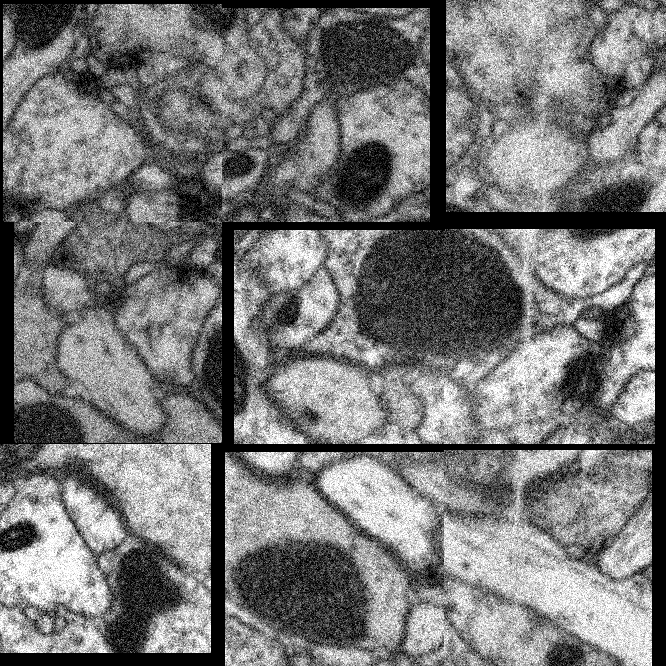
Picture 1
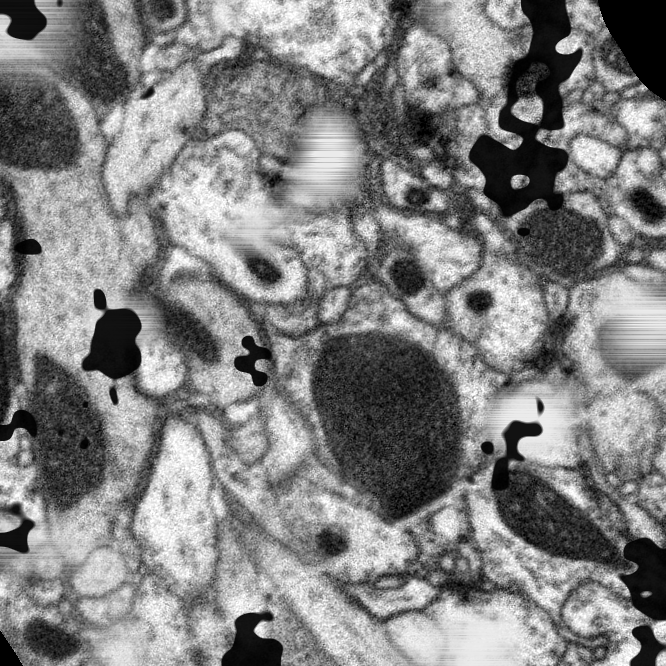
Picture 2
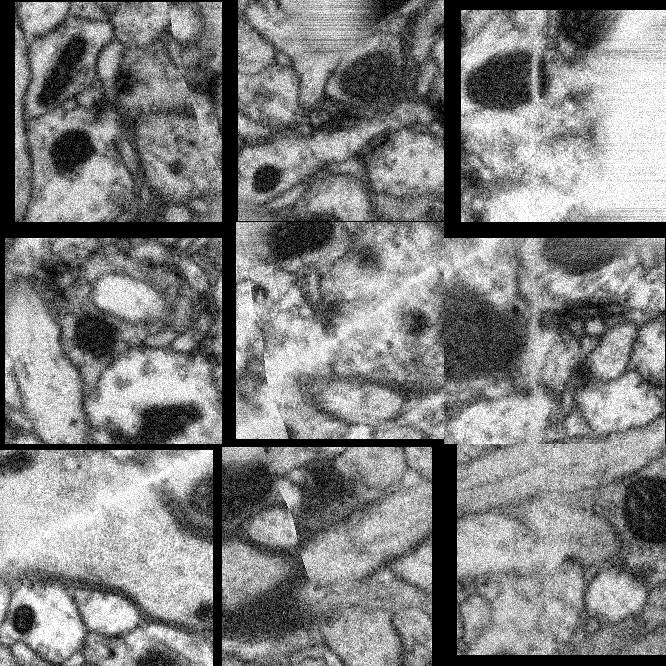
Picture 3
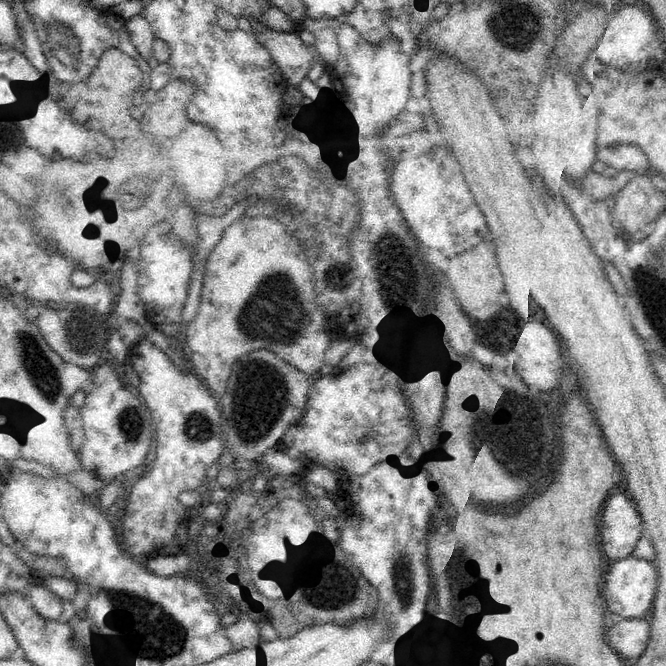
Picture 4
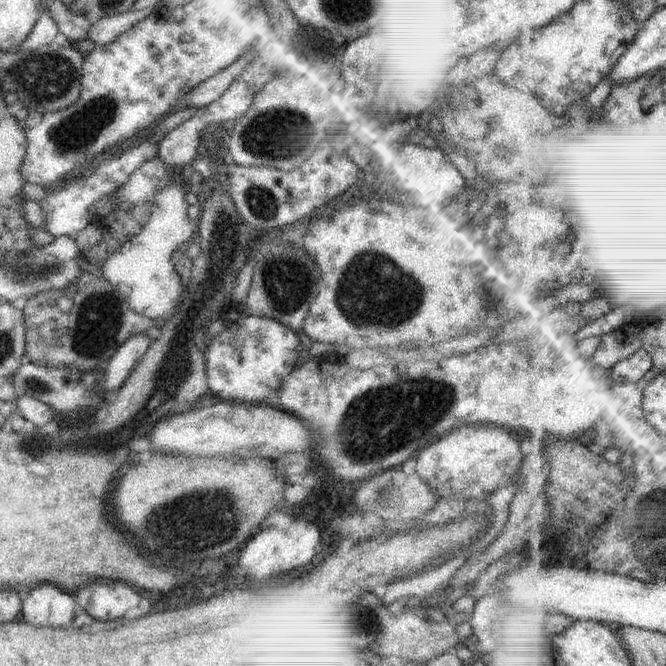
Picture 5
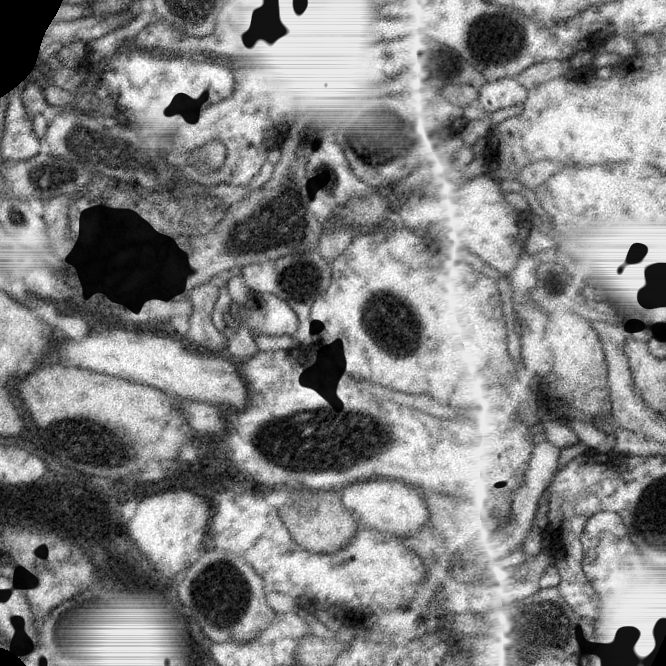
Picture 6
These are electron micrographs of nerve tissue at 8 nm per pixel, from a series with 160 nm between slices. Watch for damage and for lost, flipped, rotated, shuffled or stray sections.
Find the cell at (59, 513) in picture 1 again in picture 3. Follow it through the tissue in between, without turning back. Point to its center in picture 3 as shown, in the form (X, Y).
(43, 614)

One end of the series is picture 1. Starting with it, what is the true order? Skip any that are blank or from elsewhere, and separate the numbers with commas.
1, 2, 3, 4, 5, 6

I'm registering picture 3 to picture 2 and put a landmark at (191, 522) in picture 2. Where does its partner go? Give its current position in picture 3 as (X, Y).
(417, 534)

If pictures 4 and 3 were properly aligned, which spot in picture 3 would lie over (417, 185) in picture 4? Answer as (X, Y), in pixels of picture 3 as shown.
(487, 430)

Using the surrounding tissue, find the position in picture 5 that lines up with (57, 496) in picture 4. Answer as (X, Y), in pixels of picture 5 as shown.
(211, 53)

